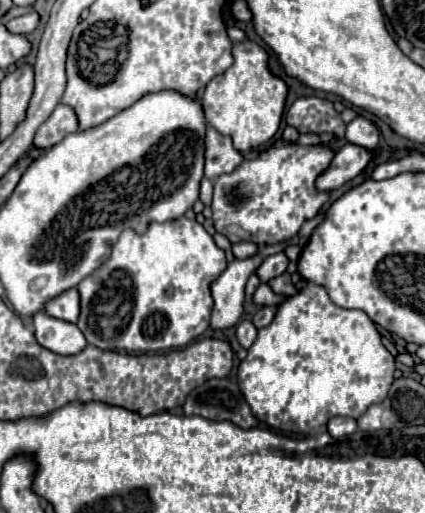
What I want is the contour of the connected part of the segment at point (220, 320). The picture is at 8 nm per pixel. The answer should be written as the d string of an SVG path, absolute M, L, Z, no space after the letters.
M300 238L274 245L267 245L259 249L256 255L248 259L234 259L226 271L212 283L212 297L214 297L214 311L210 319L212 329L228 329L234 327L244 311L244 285L248 277L254 273L256 267L260 267L262 259L266 255L285 250L291 244L298 244Z

